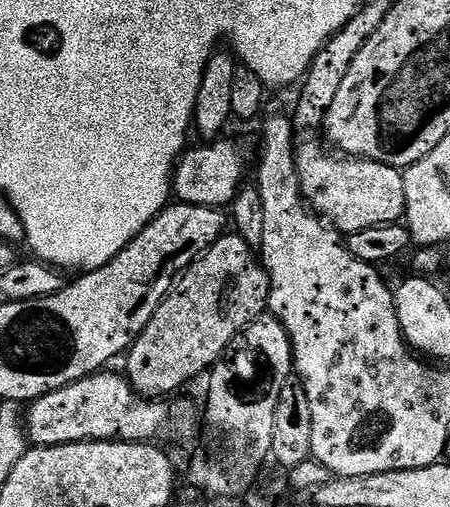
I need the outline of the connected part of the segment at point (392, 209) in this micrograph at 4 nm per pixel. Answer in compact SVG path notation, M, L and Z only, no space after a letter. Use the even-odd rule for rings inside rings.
M315 144L308 148L300 147L297 152L295 169L301 194L316 216L326 220L340 234L369 230L369 226L398 224L404 219L407 207L405 182L400 169L377 161L332 155L322 152Z

